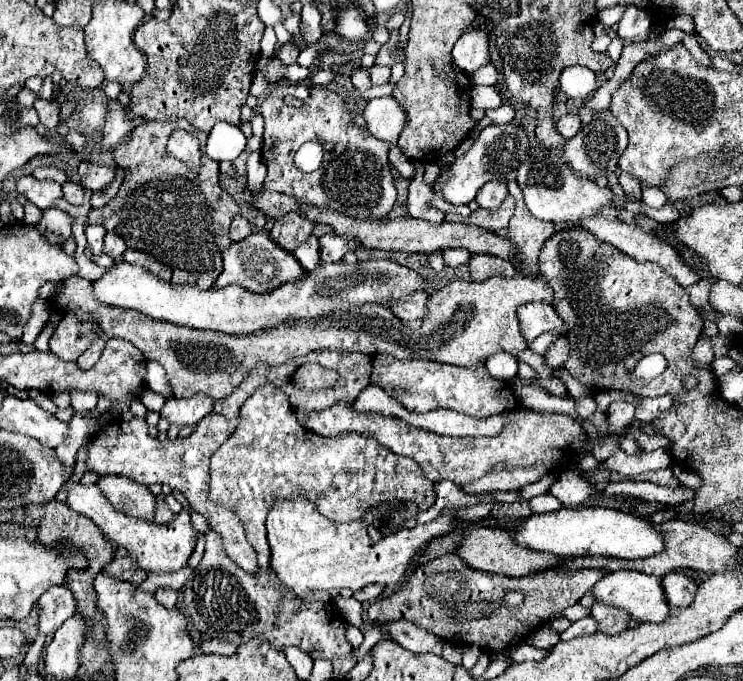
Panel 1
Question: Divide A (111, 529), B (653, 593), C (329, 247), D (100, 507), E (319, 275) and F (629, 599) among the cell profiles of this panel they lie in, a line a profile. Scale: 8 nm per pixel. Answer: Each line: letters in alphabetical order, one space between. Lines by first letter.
A D
B F
C
E

